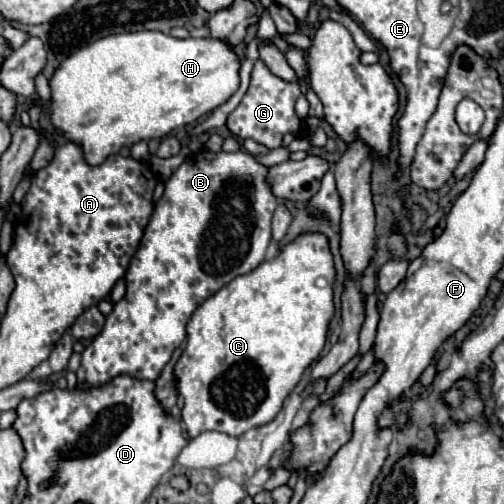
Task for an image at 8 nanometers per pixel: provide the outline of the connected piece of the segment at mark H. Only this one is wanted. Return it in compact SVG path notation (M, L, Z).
M160 31L108 35L72 53L56 67L48 81L50 105L46 111L52 127L60 131L66 141L80 143L86 163L100 165L110 155L120 153L122 147L132 147L144 139L162 139L226 103L238 89L238 69L240 61L236 53L218 39L174 39Z

